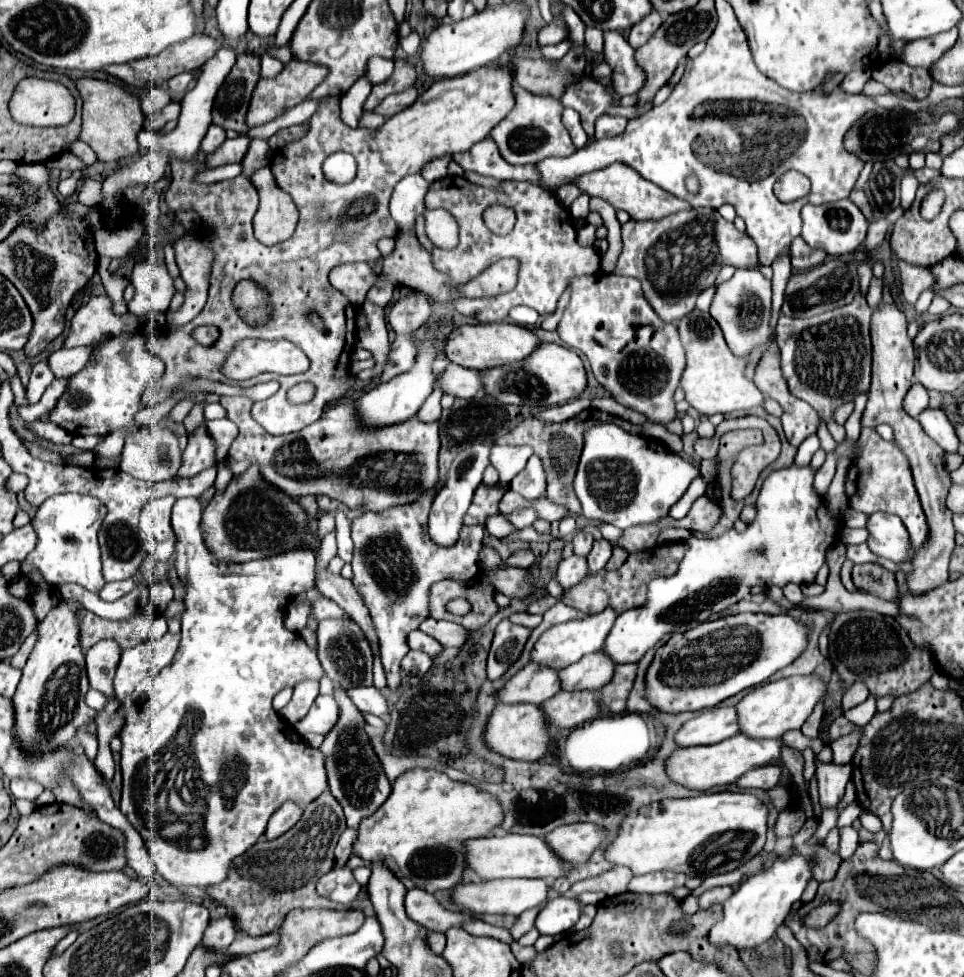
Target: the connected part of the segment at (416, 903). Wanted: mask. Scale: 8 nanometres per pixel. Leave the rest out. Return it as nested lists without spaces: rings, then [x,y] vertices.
[[[416,888],[406,892],[406,912],[414,922],[426,926],[432,932],[446,932],[448,926],[460,926],[464,920],[470,920],[468,914],[444,910],[434,894]]]

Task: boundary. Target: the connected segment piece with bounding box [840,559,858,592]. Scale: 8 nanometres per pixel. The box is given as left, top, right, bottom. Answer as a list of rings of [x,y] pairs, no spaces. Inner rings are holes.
[[[846,559],[842,566],[842,584],[844,584],[844,588],[850,592],[858,592],[856,590],[856,586],[854,586],[854,582],[852,582],[851,578],[851,569],[853,568],[853,562]]]

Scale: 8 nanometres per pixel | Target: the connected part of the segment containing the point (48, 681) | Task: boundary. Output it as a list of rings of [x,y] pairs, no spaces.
[[[60,600],[38,624],[38,642],[22,670],[22,680],[12,698],[16,708],[16,738],[20,738],[20,742],[24,742],[28,750],[54,750],[56,746],[68,746],[74,740],[76,728],[84,726],[88,720],[94,720],[96,716],[96,712],[84,704],[84,696],[90,686],[86,678],[84,650],[80,646],[80,618],[76,616],[80,610],[84,610],[80,602]]]

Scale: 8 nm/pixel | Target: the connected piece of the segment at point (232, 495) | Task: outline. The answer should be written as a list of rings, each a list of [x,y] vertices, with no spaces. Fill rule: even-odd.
[[[256,464],[248,466],[244,474],[234,476],[224,492],[214,494],[208,510],[204,510],[202,514],[202,532],[214,556],[226,562],[268,558],[296,548],[316,550],[320,544],[320,538],[316,534],[316,522],[308,518],[300,502],[286,496],[270,482],[264,482]]]

